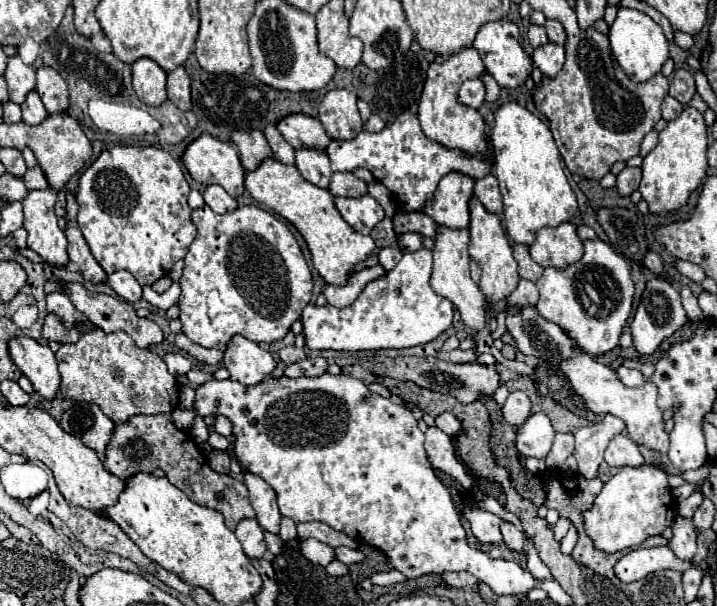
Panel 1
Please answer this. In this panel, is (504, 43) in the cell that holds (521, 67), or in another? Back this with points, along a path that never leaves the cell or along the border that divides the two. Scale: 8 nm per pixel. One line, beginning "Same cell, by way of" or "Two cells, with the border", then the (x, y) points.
Same cell, by way of (518, 56)

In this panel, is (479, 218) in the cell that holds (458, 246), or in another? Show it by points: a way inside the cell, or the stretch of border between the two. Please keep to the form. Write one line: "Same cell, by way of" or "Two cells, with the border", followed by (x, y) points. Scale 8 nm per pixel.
Two cells, with the border (469, 229), (470, 241), (468, 250), (471, 261)

